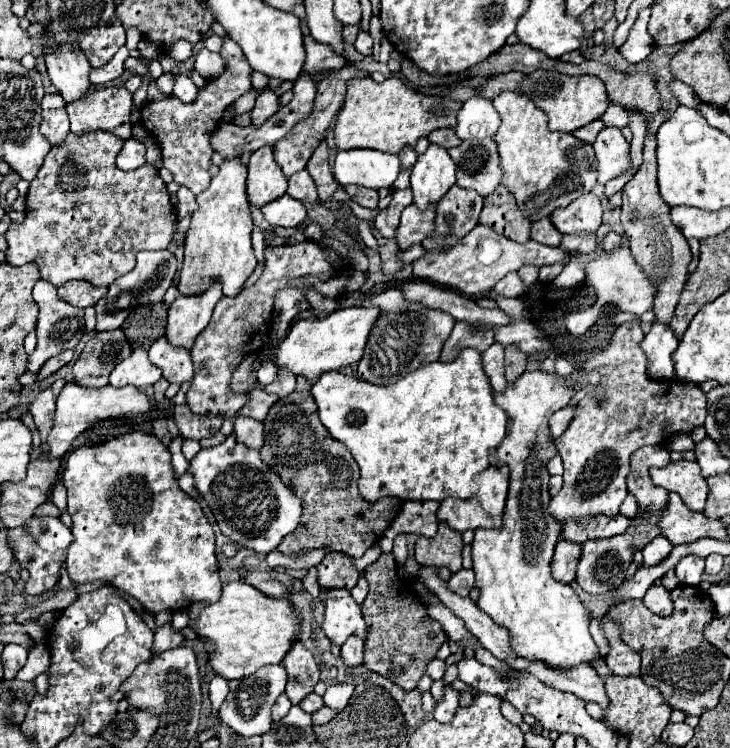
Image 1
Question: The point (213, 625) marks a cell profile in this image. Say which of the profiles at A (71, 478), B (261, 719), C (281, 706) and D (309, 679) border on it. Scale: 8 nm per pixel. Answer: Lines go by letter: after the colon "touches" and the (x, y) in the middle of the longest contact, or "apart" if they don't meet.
A: touches (206, 601)
B: touches (255, 670)
C: apart
D: touches (287, 650)

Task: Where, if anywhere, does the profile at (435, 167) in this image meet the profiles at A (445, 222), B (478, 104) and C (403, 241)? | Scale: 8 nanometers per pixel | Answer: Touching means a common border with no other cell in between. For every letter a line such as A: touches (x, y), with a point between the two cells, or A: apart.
A: touches (445, 192)
B: apart
C: touches (423, 208)

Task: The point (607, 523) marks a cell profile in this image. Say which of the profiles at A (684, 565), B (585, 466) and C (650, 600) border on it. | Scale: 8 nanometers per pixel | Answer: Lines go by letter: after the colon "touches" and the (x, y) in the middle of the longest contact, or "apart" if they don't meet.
A: apart
B: touches (588, 517)
C: apart

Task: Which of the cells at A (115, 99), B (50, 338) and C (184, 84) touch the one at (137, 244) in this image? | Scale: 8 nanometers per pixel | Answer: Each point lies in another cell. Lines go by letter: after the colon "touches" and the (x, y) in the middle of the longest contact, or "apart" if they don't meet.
A: touches (99, 129)
B: touches (49, 281)
C: apart

